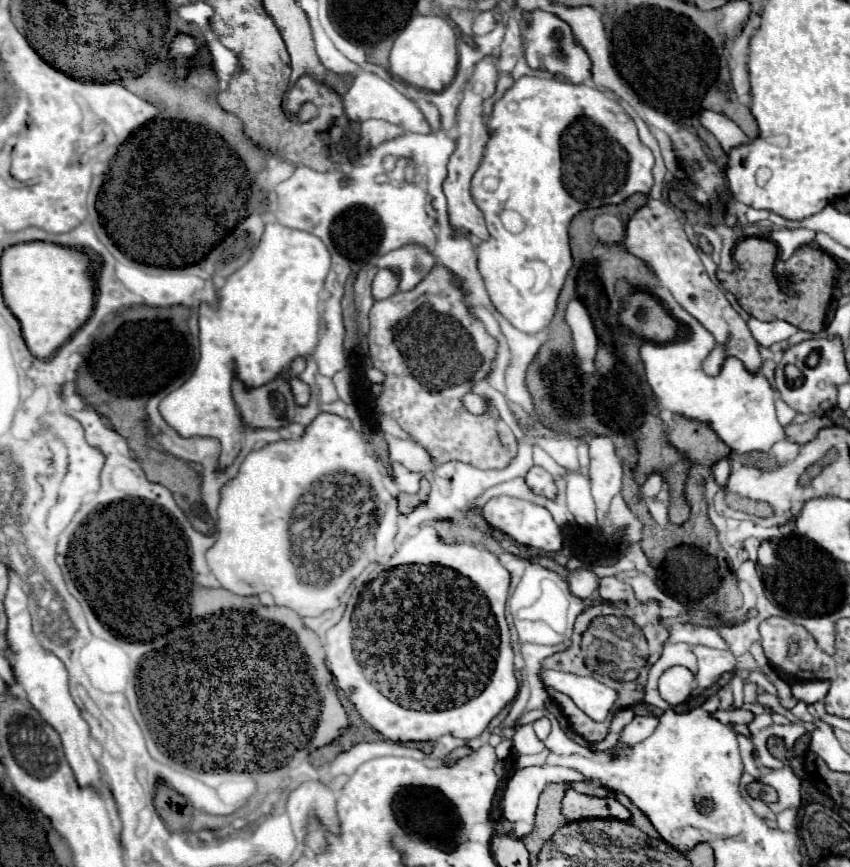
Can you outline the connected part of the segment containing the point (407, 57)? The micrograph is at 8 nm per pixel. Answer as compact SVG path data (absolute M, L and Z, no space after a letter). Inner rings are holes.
M416 16L408 22L408 26L398 34L392 50L390 50L390 74L406 80L416 88L424 88L430 92L444 90L458 66L458 50L456 50L456 32L454 28L440 16Z

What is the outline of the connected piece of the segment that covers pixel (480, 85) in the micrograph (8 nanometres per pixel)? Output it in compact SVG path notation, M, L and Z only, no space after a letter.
M484 58L482 62L478 62L472 78L468 80L462 94L462 102L458 106L458 118L456 118L458 140L456 140L456 150L452 152L450 162L448 162L448 176L442 186L444 196L448 200L448 222L450 222L450 228L454 230L454 236L458 232L466 232L480 240L488 240L484 216L480 214L480 208L474 204L472 194L470 194L470 180L472 180L472 174L476 172L476 166L480 166L480 158L488 142L488 130L482 118L482 102L488 96L492 96L494 90L496 90L496 58Z

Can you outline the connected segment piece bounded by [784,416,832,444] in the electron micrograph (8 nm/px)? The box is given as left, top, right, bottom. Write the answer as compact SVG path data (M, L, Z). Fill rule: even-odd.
M814 416L804 424L788 424L784 426L784 434L788 442L796 442L796 444L806 444L810 440L816 438L818 430L824 426L832 426L832 420L828 416Z

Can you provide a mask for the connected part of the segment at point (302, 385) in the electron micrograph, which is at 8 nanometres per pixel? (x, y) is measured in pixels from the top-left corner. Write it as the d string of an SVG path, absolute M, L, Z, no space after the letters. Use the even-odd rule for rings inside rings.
M292 376L290 378L290 390L292 390L292 396L294 396L298 406L308 406L312 392L310 392L310 386L306 382L302 382L298 376Z

